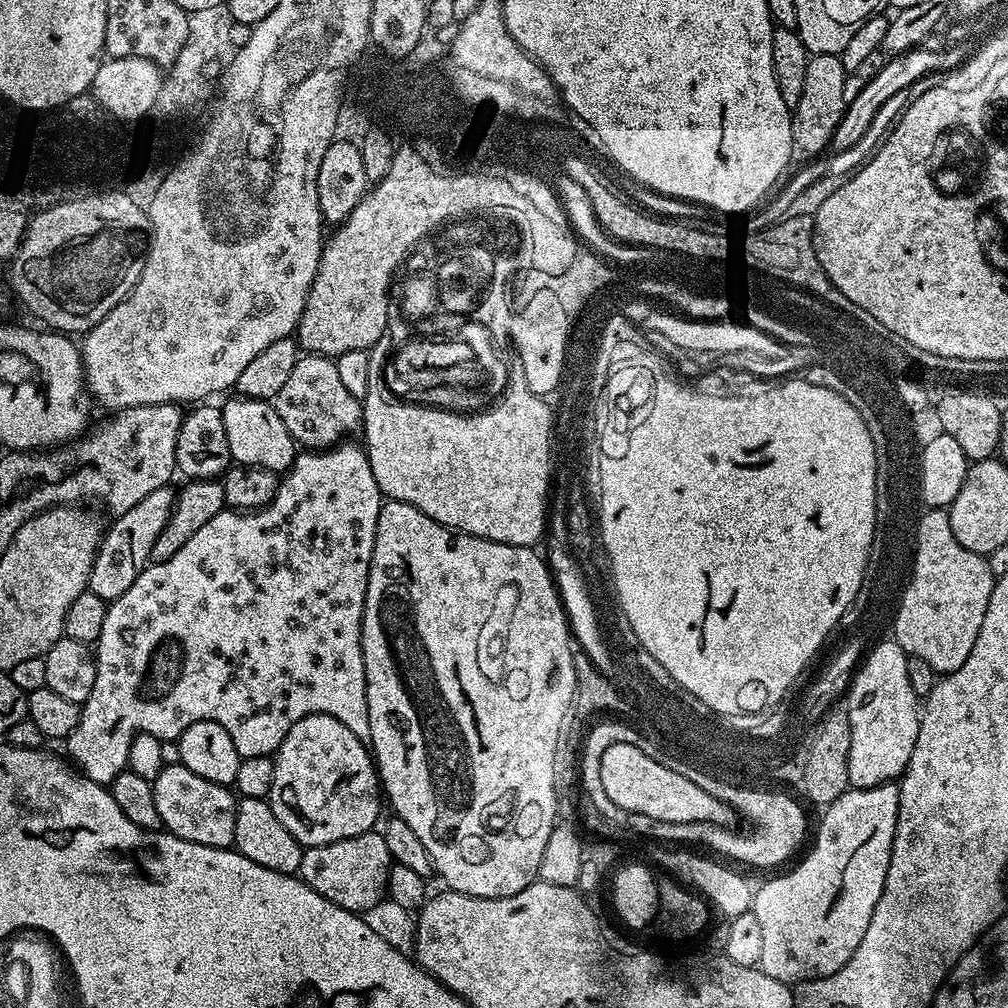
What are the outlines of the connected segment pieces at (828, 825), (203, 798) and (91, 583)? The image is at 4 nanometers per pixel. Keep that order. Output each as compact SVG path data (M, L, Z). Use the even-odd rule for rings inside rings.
M895 783L879 784L873 788L849 787L833 804L823 809L820 829L808 857L793 872L776 876L755 889L750 911L758 918L762 929L762 958L758 965L770 978L778 978L789 986L805 980L821 980L834 974L850 962L886 882L886 870L890 866L890 854L894 842L894 830L898 818L900 790Z
M179 762L164 767L151 785L160 823L173 836L215 848L232 848L235 845L234 822L238 800L231 787L206 782L206 778L198 778L194 770Z
M165 486L154 490L154 494L146 494L138 506L126 510L126 514L115 517L111 522L112 529L107 529L103 537L100 551L96 554L96 561L92 563L92 573L88 579L88 588L98 594L106 602L111 602L126 594L130 586L144 571L152 558L152 547L162 534L166 522L172 517L172 509L176 507L177 493L171 492L171 487Z

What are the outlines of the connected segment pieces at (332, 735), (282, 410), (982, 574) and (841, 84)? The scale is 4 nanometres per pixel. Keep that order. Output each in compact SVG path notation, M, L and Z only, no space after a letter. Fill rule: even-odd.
M318 714L299 720L280 743L280 750L274 756L274 782L266 799L278 822L282 822L282 826L294 834L297 842L313 848L373 831L381 819L382 785L369 745L349 728L342 726L338 718Z
M306 354L299 357L294 370L290 372L290 377L276 395L274 403L278 418L282 418L282 422L286 422L286 430L290 430L293 440L296 441L297 445L308 450L327 450L339 445L345 438L351 437L348 436L351 432L359 433L362 428L361 401L347 393L346 386L339 379L335 361L327 357L316 354Z
M928 508L917 522L920 527L919 559L916 561L915 583L910 587L902 609L895 609L894 639L914 658L928 662L937 674L956 672L970 658L982 618L990 602L994 571L985 557L966 550L950 526L947 511Z
M822 54L809 55L806 66L806 79L802 85L802 98L798 98L798 106L791 109L792 114L792 147L797 153L808 158L816 158L823 148L832 143L832 135L842 122L846 107L846 95L849 73L845 72L839 56Z

